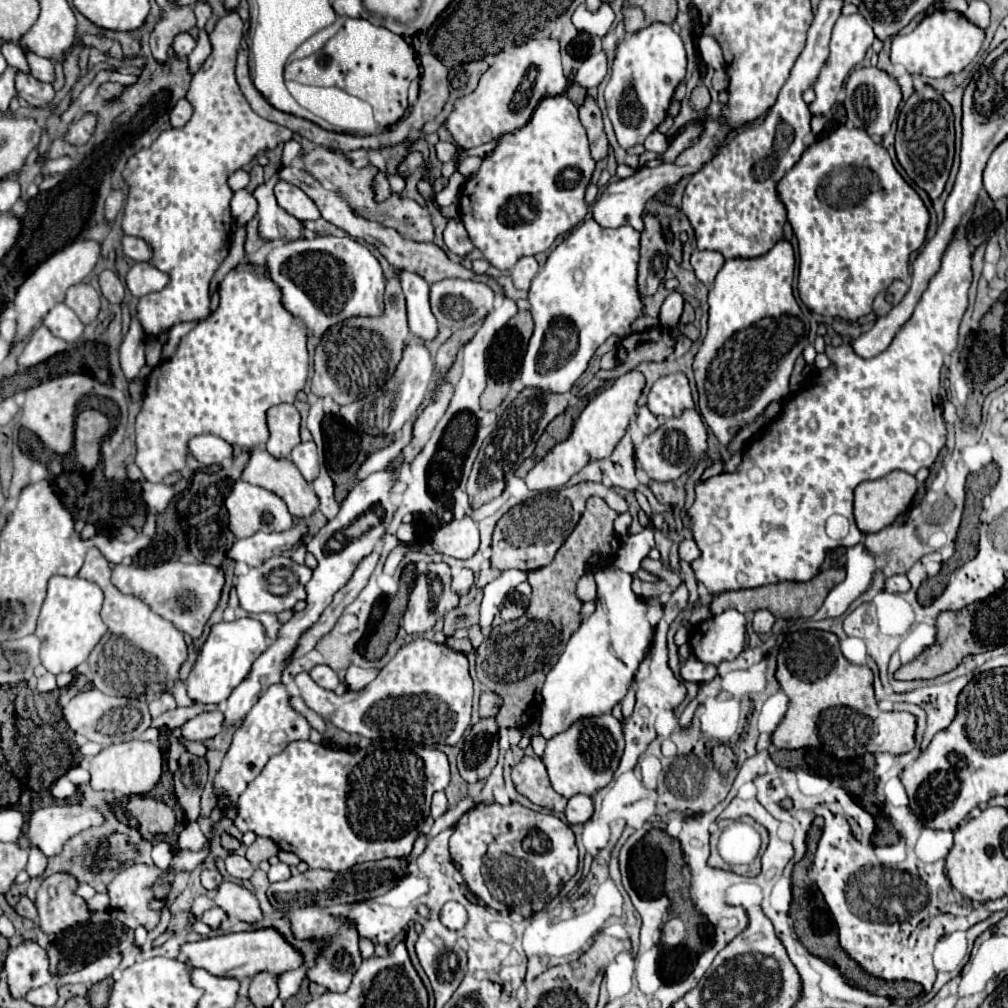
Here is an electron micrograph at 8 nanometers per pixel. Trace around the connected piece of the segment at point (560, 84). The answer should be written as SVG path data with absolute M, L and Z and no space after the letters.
M534 39L524 47L502 51L480 77L474 93L460 97L446 119L446 129L460 149L472 149L498 139L498 135L524 127L544 97L562 95L568 81L560 65L560 49L554 39Z

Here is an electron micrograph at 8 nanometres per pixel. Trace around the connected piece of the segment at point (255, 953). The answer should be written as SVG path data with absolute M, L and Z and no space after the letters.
M256 929L244 933L230 933L230 935L216 935L196 943L184 943L180 953L186 957L188 967L200 967L216 977L254 977L262 971L280 975L290 969L298 969L302 965L302 955L286 943L286 939L276 929Z

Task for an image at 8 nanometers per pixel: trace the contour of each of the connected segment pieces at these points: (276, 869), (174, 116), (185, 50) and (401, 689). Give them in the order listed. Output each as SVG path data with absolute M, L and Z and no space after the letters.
M284 863L272 865L272 867L270 867L270 871L268 871L268 879L270 879L270 883L290 879L290 867L288 867L288 865L284 865Z
M180 99L174 109L170 111L170 125L172 127L182 127L192 115L192 105L186 99Z
M180 33L180 35L174 39L174 45L172 45L172 49L174 49L174 53L176 53L178 57L188 57L194 47L196 47L196 41L194 41L188 33Z
M424 637L402 645L394 659L364 689L336 695L316 685L308 673L298 673L294 681L302 701L314 713L342 731L368 739L398 737L418 745L456 745L470 725L472 679L466 655Z

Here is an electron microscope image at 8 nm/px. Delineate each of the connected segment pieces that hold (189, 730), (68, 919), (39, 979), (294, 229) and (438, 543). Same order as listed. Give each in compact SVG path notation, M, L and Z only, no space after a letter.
M220 709L206 711L206 713L200 713L198 717L186 721L182 725L182 735L190 741L204 741L204 739L220 735L224 729L222 723L224 723L224 715Z
M68 873L50 875L42 881L36 895L36 909L38 923L44 933L60 933L92 915L86 901L74 893L76 885L78 881Z
M22 941L12 949L6 957L4 969L14 999L22 999L26 991L46 985L52 979L48 971L48 955L36 941Z
M264 183L254 191L254 197L258 201L258 215L260 215L260 235L268 241L288 237L288 239L298 239L302 237L302 223L288 215L278 203L276 197L272 195L272 185Z
M468 515L440 527L432 537L432 547L436 553L456 559L470 559L478 551L478 545L478 525Z

